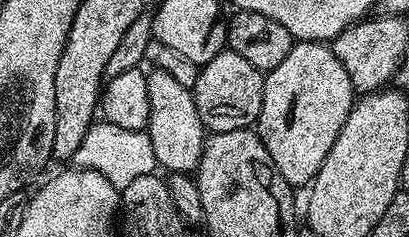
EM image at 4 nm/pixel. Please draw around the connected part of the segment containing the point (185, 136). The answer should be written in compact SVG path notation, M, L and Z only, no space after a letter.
M154 69L154 72L151 70L147 74L146 80L148 81L148 101L150 102L150 126L148 128L148 134L150 140L152 141L152 149L154 150L154 156L158 162L158 167L164 169L167 167L167 172L170 173L190 173L195 170L202 156L202 144L204 142L204 128L202 122L200 121L200 113L196 113L196 105L194 104L194 93L191 88L180 85L180 81L176 81L176 77L172 77L172 73L163 71L161 69Z

